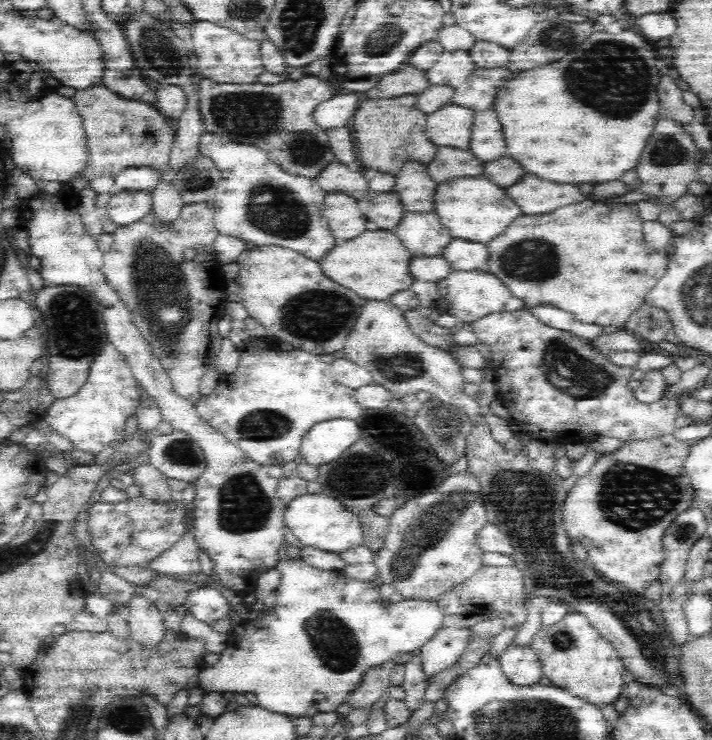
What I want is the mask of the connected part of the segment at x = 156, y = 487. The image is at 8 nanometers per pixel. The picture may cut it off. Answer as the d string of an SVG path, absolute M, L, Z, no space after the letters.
M149 462L138 464L130 470L134 482L142 496L156 502L166 502L170 500L172 492L166 478L157 468L154 468Z

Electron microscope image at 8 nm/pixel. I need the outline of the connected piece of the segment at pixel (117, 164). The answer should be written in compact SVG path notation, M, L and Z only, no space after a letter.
M104 85L76 91L73 101L83 118L84 130L88 137L89 157L88 166L84 171L85 179L94 179L97 176L114 178L119 172L130 167L146 167L156 173L158 180L170 182L175 179L176 170L171 165L171 152L176 140L175 130L166 121L166 118L154 108L144 106L142 102L128 102L120 99L108 91Z

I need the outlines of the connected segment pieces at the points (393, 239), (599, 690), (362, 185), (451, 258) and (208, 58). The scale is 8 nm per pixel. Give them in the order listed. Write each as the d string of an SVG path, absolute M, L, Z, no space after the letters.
M366 229L360 236L328 248L318 262L320 271L326 279L348 288L366 302L368 300L389 301L392 294L410 288L414 282L408 273L410 260L411 254L402 246L394 230Z
M569 613L560 622L542 625L532 637L529 647L542 663L543 676L556 686L566 686L574 696L588 700L600 708L618 700L624 688L624 666L610 642L590 624L582 613Z
M330 162L314 178L324 192L341 192L357 201L364 202L369 197L364 194L368 188L364 176L360 172L350 172L348 166L344 166L344 164Z
M453 238L439 256L450 265L451 271L467 272L483 271L488 253L485 244Z
M194 21L189 24L193 36L192 49L195 51L194 65L197 75L226 84L256 84L258 76L265 72L260 51L264 40L250 40L245 33L213 22Z

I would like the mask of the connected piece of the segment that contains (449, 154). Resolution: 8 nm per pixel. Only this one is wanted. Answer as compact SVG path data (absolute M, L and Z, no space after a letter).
M444 147L438 148L434 160L428 164L428 174L440 184L460 176L480 176L483 165L469 150Z

